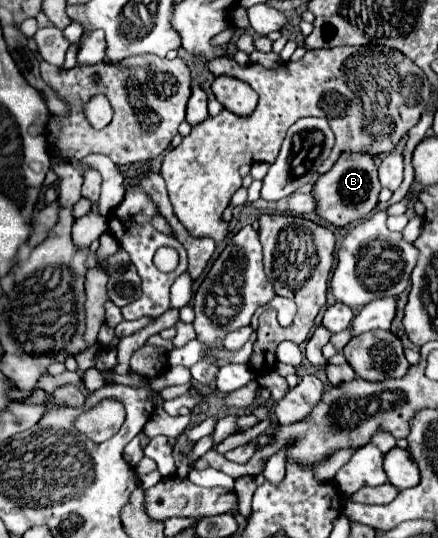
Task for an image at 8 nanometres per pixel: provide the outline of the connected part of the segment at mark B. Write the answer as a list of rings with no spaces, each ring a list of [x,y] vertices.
[[[344,152],[332,170],[322,174],[312,190],[318,208],[316,212],[328,220],[334,226],[346,226],[350,222],[362,220],[378,206],[378,194],[382,186],[378,180],[378,166],[374,162],[374,156],[370,154],[358,154],[358,152]]]

